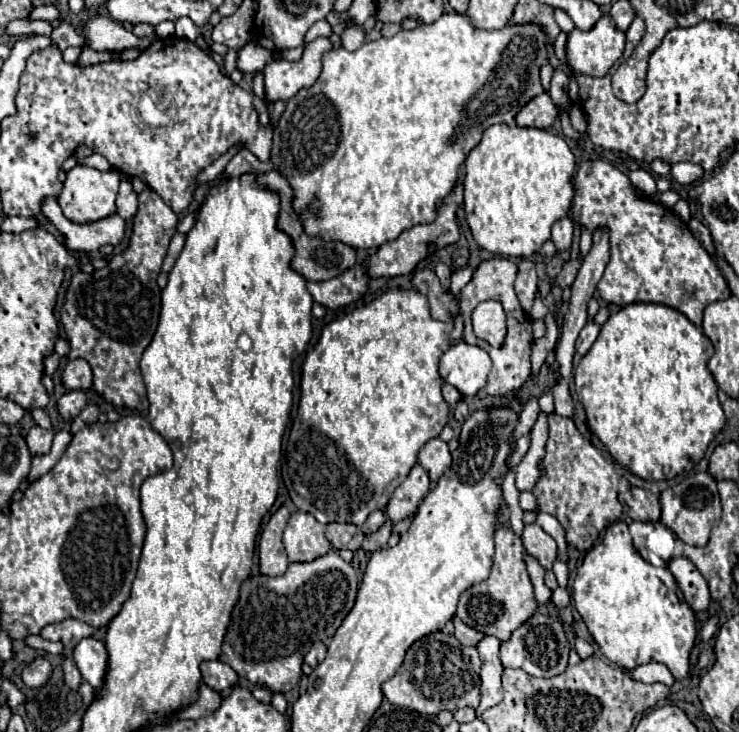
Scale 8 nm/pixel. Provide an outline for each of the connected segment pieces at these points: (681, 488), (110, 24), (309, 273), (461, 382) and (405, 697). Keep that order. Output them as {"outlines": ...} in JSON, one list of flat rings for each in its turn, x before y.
{"outlines":[[[696,473,678,483,674,489,670,487,662,491,660,503,662,503,660,523,664,523,680,541,696,547,704,547,710,541,710,531,720,521,722,515,716,481,708,473]],[[96,15,92,17,84,29,82,35,86,39,88,49,94,51,114,51,120,53,124,49,146,49,152,41,156,41,156,35,150,37,136,37,134,33,126,31,120,23,112,21,106,15]],[[272,169,272,171,268,171,268,173,262,173,262,175,258,177,258,183,264,185,264,187,268,187,268,189,272,189,272,191,276,191,276,193,282,197,278,227,280,227,282,231,286,231,286,233,292,237,292,241,294,241,296,255,294,255,294,259,292,259,292,267,294,267,300,275,304,275,304,277,310,279,310,281,328,281,328,279,338,277,340,273,352,269,352,267,358,263,358,253,356,253,354,247,350,247,350,245,346,245,346,243,340,243,340,241,324,241,322,237,312,237,312,235,308,235,308,233,304,231,304,223,302,223,300,215,296,213,296,209,294,209,294,205,292,205,294,193,292,193,292,187,288,185,288,179,286,179,286,177,282,177,276,169]],[[456,343,440,359,440,375,454,385,464,397,472,397,486,385,492,361,486,351,476,345]],[[436,631,418,639,408,649,402,667,382,683,382,693,392,705,422,715,438,715,444,709,452,713,462,707,476,709,480,703,480,665,476,647,460,645,454,635]]]}

